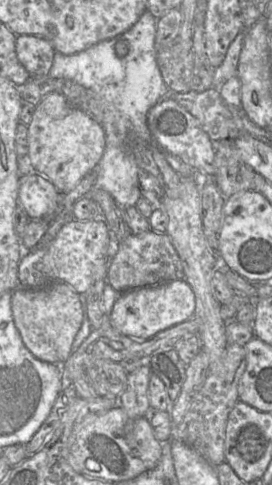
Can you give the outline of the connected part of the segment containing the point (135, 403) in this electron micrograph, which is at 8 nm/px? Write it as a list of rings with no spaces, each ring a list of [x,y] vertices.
[[[144,363],[127,375],[127,386],[119,396],[118,405],[124,409],[129,421],[151,413],[148,393],[151,373],[150,364]]]

